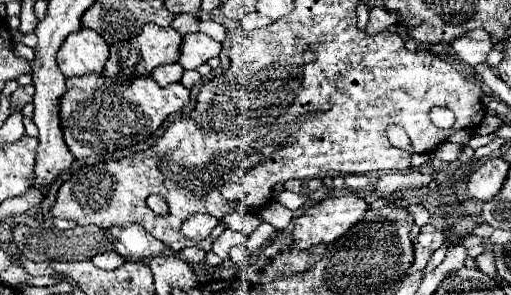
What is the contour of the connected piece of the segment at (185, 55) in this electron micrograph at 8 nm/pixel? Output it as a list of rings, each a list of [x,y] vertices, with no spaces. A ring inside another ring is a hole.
[[[194,32],[194,34],[184,36],[178,64],[180,64],[184,70],[196,70],[200,64],[204,64],[204,62],[208,62],[210,58],[218,56],[220,50],[222,50],[222,44],[220,44],[220,42],[216,42],[216,40],[210,38],[208,34]]]

